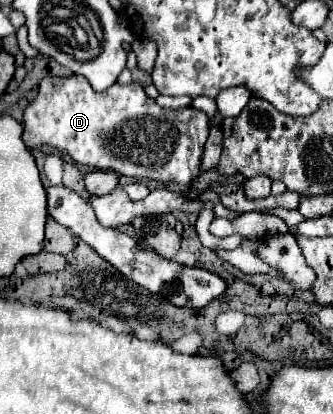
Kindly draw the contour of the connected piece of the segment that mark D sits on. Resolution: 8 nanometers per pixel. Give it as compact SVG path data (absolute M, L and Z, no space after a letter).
M47 76L39 82L39 90L35 100L23 112L23 142L29 152L53 148L69 154L79 166L91 166L95 170L113 170L119 176L135 178L135 180L155 180L155 182L177 182L189 184L199 174L199 164L203 156L203 148L209 136L209 116L191 106L181 110L163 110L151 100L143 86L133 82L123 86L115 82L115 86L105 92L95 92L87 78L69 76L57 78Z

